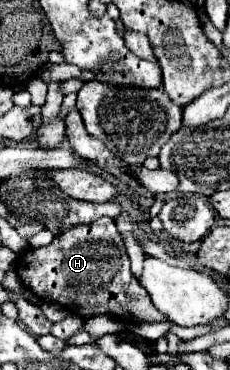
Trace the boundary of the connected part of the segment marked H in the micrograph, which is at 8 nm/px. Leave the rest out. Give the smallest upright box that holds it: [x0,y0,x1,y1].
[16,217,166,323]

